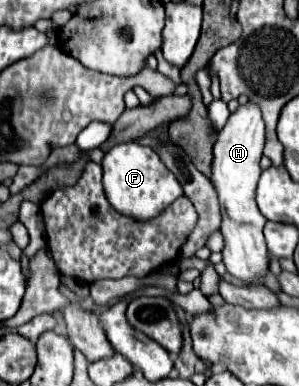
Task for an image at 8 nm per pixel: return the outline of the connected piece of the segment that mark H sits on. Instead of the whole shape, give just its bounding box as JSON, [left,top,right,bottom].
[211,101,269,285]

